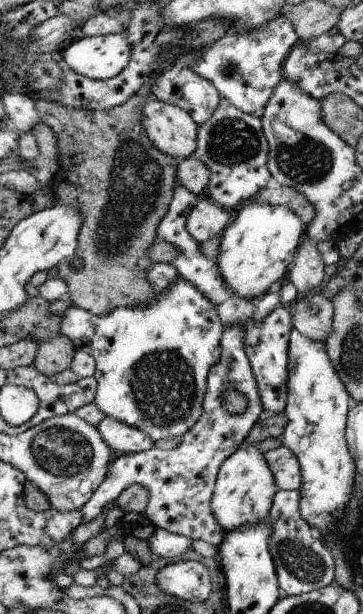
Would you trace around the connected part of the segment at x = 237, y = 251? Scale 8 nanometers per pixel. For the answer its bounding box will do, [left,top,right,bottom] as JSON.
[215,201,306,302]

